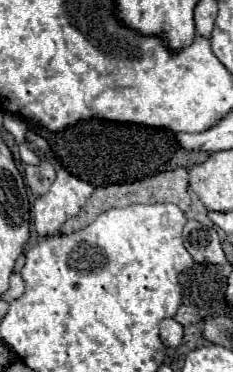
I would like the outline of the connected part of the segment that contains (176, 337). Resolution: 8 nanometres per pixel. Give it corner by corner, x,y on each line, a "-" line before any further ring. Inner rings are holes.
164,318
160,322
160,338
164,346
178,348
178,344
182,342
182,324
178,324
174,318

